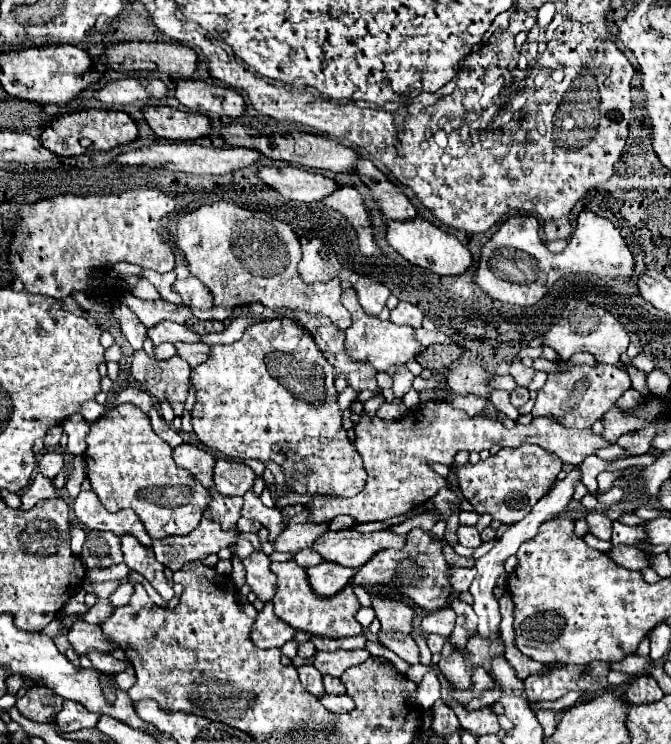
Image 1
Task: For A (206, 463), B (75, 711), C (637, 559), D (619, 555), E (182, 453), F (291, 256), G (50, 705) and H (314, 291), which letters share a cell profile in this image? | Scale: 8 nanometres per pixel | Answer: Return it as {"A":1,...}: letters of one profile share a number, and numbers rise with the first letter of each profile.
{"A":1,"B":2,"C":3,"D":3,"E":1,"F":4,"G":5,"H":4}

